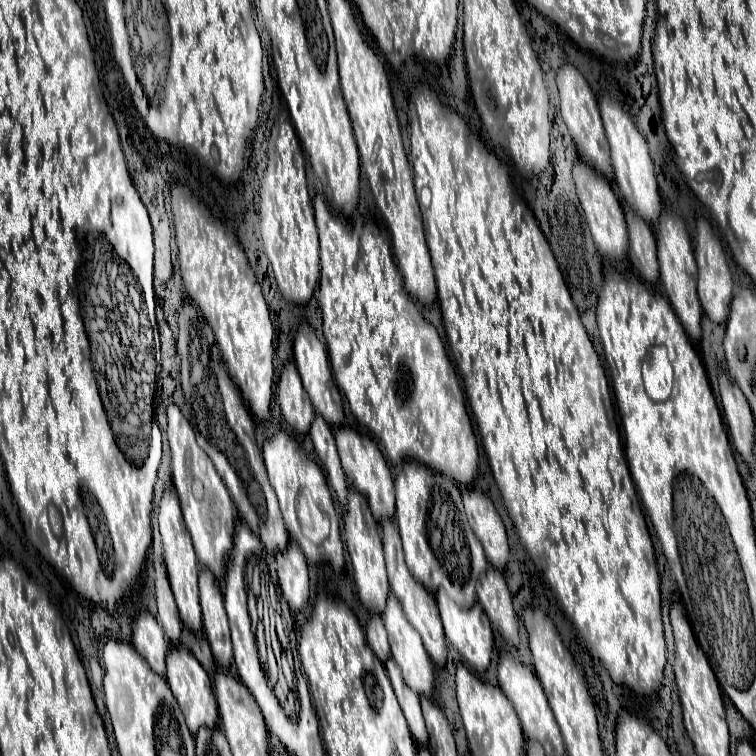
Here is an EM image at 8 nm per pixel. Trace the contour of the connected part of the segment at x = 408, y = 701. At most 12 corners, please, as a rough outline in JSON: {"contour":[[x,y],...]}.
{"contour":[[393,658],[385,662],[413,740],[427,746],[419,696],[403,682]]}

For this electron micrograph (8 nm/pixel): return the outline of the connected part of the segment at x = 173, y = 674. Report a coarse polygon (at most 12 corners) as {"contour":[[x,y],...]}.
{"contour":[[171,648],[165,680],[195,734],[217,726],[213,684],[187,648]]}

